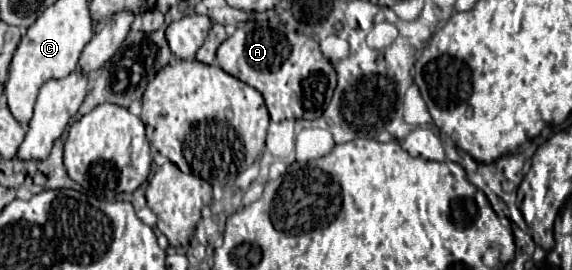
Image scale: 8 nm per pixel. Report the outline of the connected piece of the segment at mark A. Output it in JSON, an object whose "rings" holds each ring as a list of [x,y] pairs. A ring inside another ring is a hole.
{"rings":[[[256,19],[246,21],[244,27],[236,29],[236,33],[218,47],[216,65],[222,67],[232,77],[236,77],[236,79],[248,83],[250,87],[254,87],[256,91],[260,91],[266,101],[272,121],[300,119],[300,117],[308,119],[308,121],[318,119],[324,113],[324,109],[328,107],[332,93],[336,89],[336,83],[338,83],[338,73],[336,73],[334,65],[322,55],[316,39],[298,35],[298,33],[288,33],[286,29],[274,29],[268,25],[268,21],[256,21]]]}

